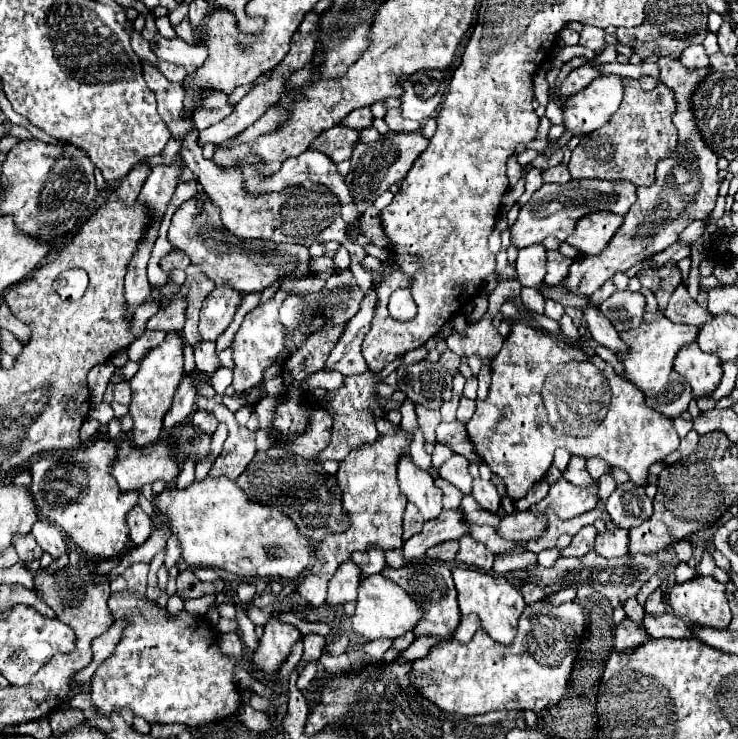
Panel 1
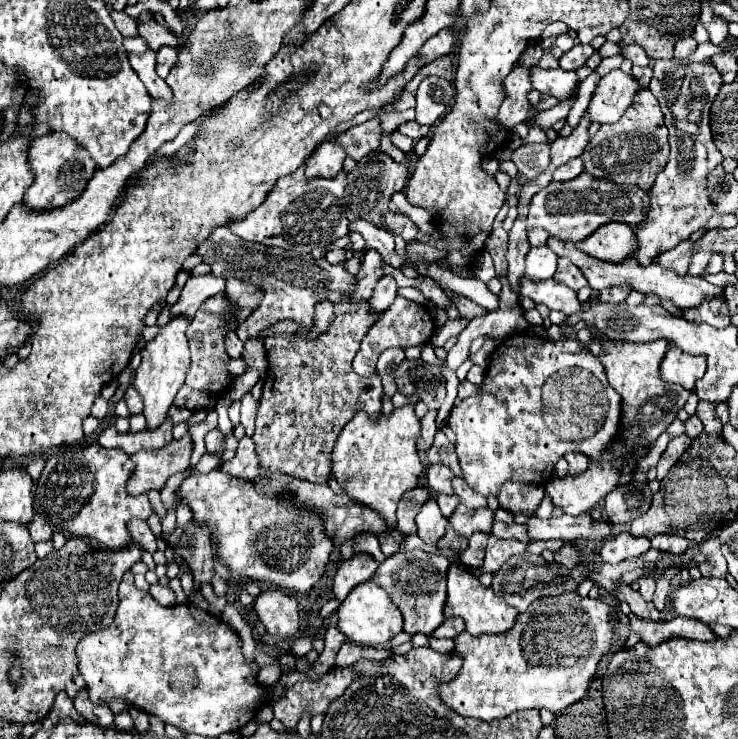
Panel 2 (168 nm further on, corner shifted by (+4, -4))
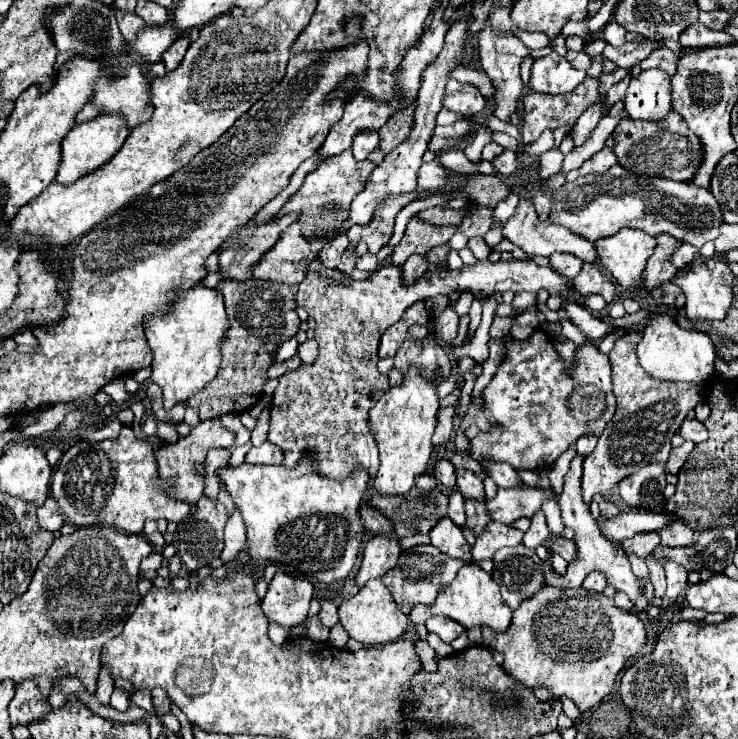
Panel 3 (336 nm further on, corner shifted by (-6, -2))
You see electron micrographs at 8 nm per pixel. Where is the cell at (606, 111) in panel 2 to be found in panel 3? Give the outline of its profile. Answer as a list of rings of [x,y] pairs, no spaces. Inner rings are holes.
[[[659,69],[633,77],[625,95],[625,109],[631,119],[665,119],[673,111],[671,77]]]

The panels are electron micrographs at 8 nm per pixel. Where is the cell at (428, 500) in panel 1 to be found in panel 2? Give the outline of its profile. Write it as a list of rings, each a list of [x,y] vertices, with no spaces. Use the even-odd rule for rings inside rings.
[[[429,495],[427,503],[421,507],[421,511],[417,515],[417,535],[425,543],[435,545],[439,541],[439,537],[445,533],[445,525],[447,525],[447,519],[441,515],[435,495]]]

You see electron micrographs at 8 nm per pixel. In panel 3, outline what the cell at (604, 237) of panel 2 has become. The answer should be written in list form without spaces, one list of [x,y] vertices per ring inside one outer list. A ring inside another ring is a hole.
[[[621,229],[615,235],[609,235],[607,239],[595,241],[595,249],[599,255],[601,265],[613,275],[613,279],[627,291],[643,291],[643,271],[647,265],[647,259],[653,255],[655,249],[655,237],[639,231],[639,229]]]

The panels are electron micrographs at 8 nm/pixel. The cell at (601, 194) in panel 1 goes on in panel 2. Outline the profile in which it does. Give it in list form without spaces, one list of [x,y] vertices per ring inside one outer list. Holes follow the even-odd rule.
[[[581,173],[579,177],[563,183],[551,181],[539,193],[533,195],[527,215],[527,229],[543,227],[551,237],[559,241],[581,241],[591,235],[603,223],[625,223],[637,225],[643,221],[643,215],[649,207],[647,193],[639,187],[615,185],[605,179],[595,179],[589,173]]]

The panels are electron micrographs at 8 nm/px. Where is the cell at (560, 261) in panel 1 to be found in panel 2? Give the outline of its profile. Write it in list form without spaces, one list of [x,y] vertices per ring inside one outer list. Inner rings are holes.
[[[559,259],[557,261],[557,273],[553,275],[553,279],[565,283],[573,291],[579,291],[581,287],[587,285],[587,279],[581,275],[581,271],[569,259]]]

